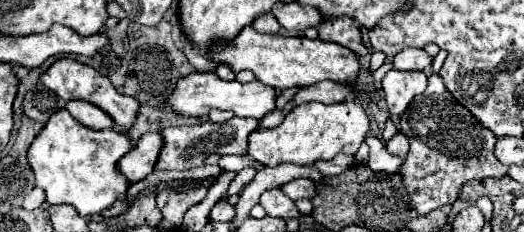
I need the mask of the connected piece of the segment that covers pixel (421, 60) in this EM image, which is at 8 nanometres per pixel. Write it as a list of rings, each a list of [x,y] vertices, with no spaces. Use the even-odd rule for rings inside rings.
[[[402,49],[396,57],[394,57],[394,69],[402,69],[402,71],[426,71],[430,73],[430,63],[432,57],[426,55],[424,49]]]

